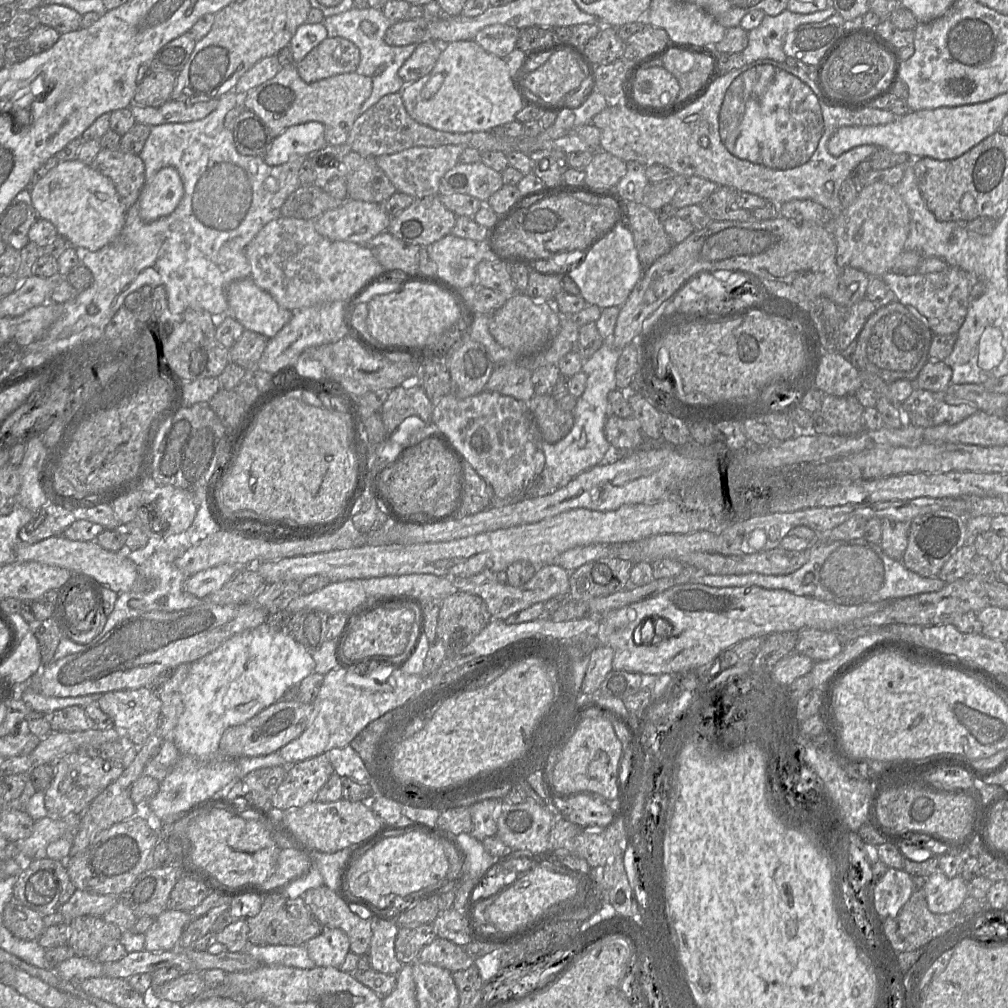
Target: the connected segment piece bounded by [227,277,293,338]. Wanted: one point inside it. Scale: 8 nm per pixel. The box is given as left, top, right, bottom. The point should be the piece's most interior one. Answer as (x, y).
(253, 307)

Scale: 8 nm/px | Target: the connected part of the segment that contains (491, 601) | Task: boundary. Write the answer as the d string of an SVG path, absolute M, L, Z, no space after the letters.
M546 565L538 568L534 576L521 586L511 586L501 583L489 569L470 577L456 577L452 579L454 586L460 592L477 595L487 606L492 619L506 620L509 616L518 613L535 603L546 602L557 596L569 595L570 572L558 565Z

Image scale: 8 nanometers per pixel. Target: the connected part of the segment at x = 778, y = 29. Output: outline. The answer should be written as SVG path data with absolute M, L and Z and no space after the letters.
M833 6L812 14L792 13L788 10L777 16L766 15L761 24L748 33L748 45L741 52L745 64L756 60L771 59L784 63L787 56L783 52L786 35L802 24L820 23L835 14Z

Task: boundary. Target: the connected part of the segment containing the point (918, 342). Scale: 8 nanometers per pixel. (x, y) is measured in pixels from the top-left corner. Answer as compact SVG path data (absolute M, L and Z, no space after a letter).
M896 300L878 308L865 322L857 340L839 352L859 371L875 374L886 383L915 381L920 370L929 361L928 352L933 335L912 307Z

